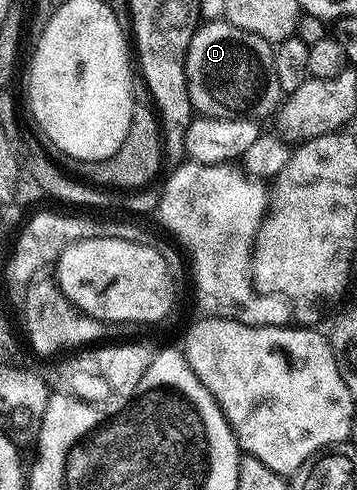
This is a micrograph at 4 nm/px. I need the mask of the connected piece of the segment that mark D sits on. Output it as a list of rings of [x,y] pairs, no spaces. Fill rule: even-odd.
[[[208,20],[196,27],[190,40],[188,54],[184,58],[186,88],[190,92],[192,109],[206,118],[255,118],[275,115],[281,101],[282,91],[278,75],[274,73],[274,46],[262,36],[254,36],[242,28],[223,20]]]

